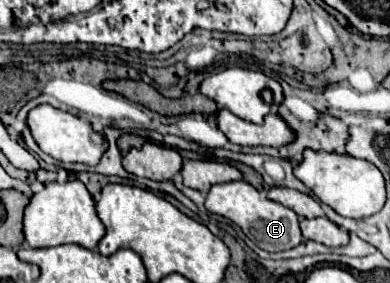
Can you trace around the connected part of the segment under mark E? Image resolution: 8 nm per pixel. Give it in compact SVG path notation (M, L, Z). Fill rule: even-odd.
M230 181L214 185L206 197L206 209L240 225L244 235L250 237L264 251L288 251L302 243L302 233L298 227L296 213L280 203L270 201L268 197L264 197L264 193L260 193L246 181Z

